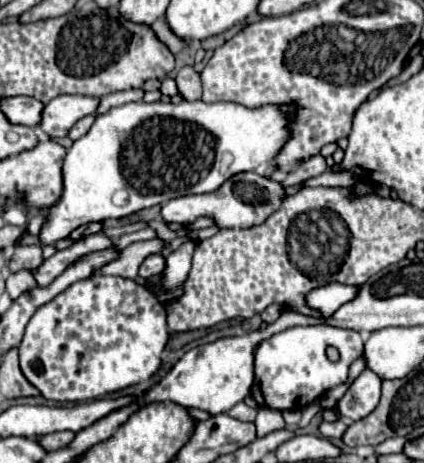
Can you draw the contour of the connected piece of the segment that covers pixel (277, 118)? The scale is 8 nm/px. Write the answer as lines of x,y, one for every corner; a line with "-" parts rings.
183,100
179,104
131,102
95,116
89,132
75,140
67,150
63,162
63,192
47,210
47,218
39,232
39,244
53,246
79,226
109,218
123,218
179,196
215,192
231,176
251,172
257,164
273,162
283,150
283,144
293,136
291,124
295,122
299,110
299,102
295,100
289,104
265,104
259,108
243,108
243,104
235,102
207,104
203,100

